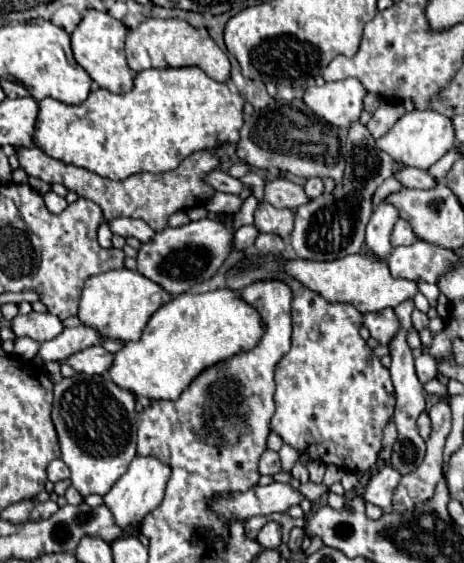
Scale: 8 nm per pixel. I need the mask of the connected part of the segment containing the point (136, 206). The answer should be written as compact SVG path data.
M38 146L32 148L16 148L16 156L20 160L20 168L34 178L40 178L48 184L64 184L68 190L76 192L80 198L88 198L92 202L96 202L102 212L104 218L110 222L114 218L142 218L144 222L148 222L156 232L166 228L168 218L182 210L184 206L192 206L192 204L204 204L206 198L210 198L210 194L214 194L214 188L210 188L208 184L202 182L202 176L210 170L216 170L220 166L218 158L214 154L210 154L208 150L202 152L194 152L190 154L184 162L180 162L178 168L168 170L168 172L138 172L128 176L126 180L114 182L110 178L102 178L90 170L66 164L62 160L50 158L44 150L40 150Z

